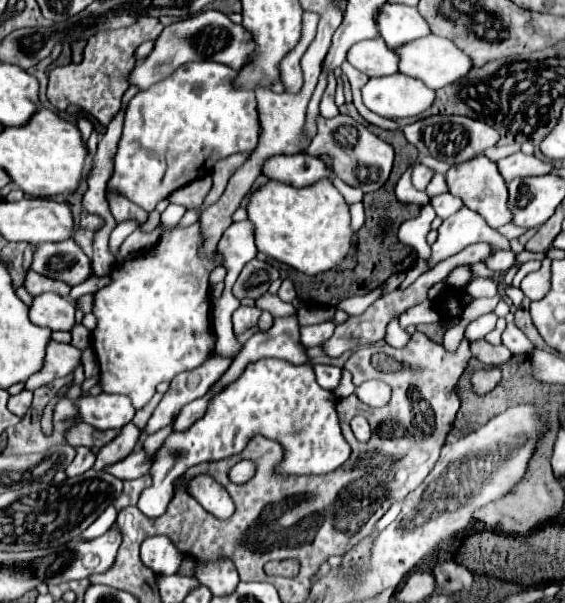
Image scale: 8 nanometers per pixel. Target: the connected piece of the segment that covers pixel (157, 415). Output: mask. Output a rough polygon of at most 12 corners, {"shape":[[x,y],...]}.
{"shape":[[215,353],[177,375],[143,431],[171,425],[231,365]]}

